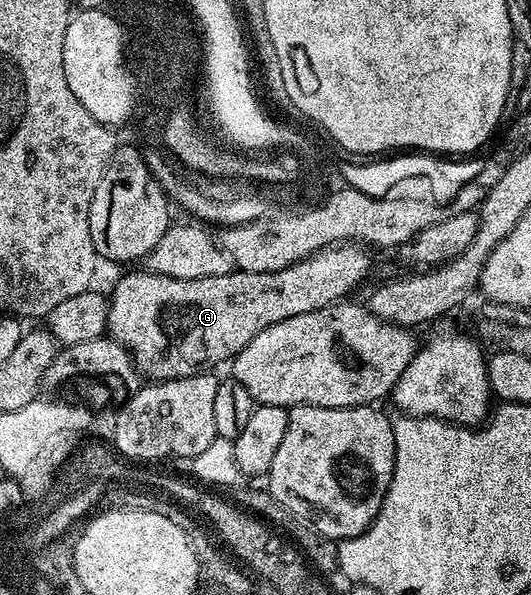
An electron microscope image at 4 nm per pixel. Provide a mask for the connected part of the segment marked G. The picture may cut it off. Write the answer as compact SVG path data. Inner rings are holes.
M340 243L318 249L313 256L281 271L234 271L201 279L170 278L150 271L127 273L116 283L111 297L109 293L107 333L127 348L135 368L152 382L196 377L198 373L214 370L214 365L222 361L230 362L254 337L261 335L265 327L273 327L273 323L281 323L281 319L293 319L293 315L305 315L305 311L317 311L350 298L347 296L371 269L371 257L366 252L370 253L362 244Z

